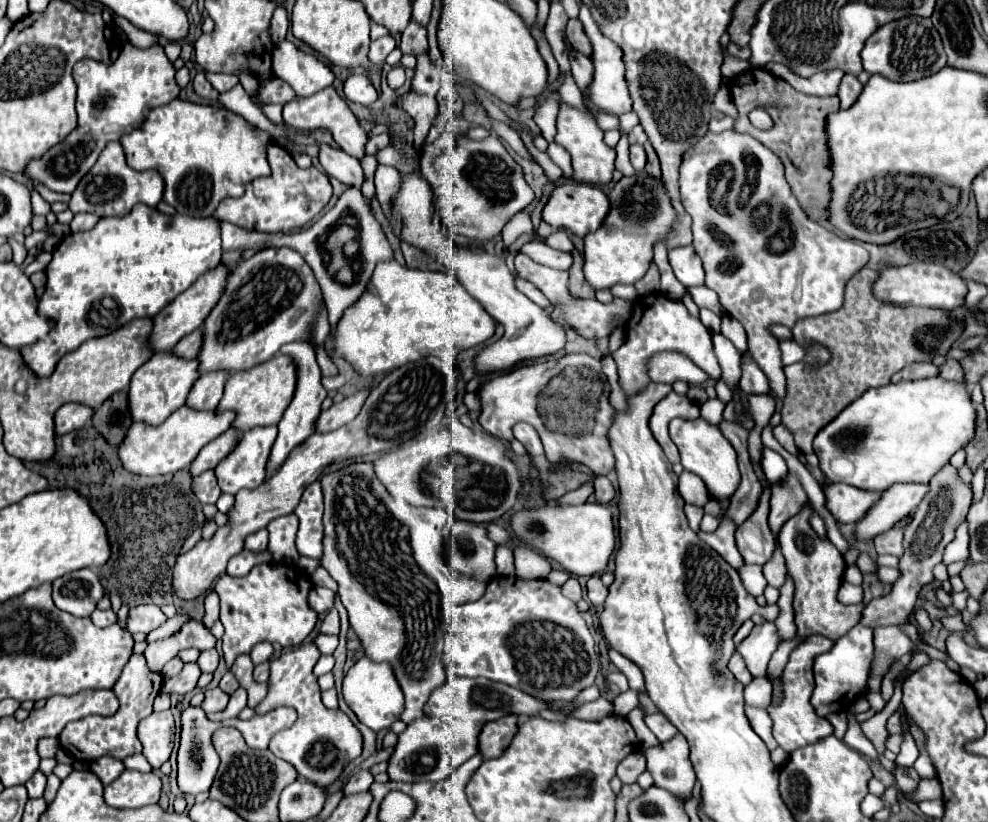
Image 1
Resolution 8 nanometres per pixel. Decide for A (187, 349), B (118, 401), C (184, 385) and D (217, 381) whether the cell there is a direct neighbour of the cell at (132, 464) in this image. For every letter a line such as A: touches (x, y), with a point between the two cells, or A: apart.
A: apart
B: touches (124, 434)
C: touches (162, 422)
D: touches (197, 409)

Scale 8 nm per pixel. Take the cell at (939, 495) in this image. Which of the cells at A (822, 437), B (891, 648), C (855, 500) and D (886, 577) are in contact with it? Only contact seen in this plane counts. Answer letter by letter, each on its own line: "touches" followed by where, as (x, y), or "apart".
A: touches (937, 471)
B: touches (885, 625)
C: apart
D: touches (897, 578)

